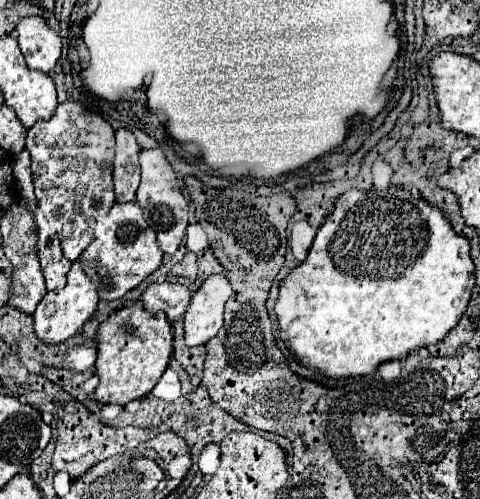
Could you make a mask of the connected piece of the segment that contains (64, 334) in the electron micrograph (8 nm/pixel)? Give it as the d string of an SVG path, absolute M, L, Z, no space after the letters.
M79 259L73 261L73 267L67 275L67 285L61 291L49 291L41 303L37 305L35 313L33 313L33 321L35 321L35 333L41 341L45 343L63 343L69 337L73 337L75 333L81 331L83 323L95 313L99 303L99 295L91 283L91 279L85 275L85 271L81 269Z

